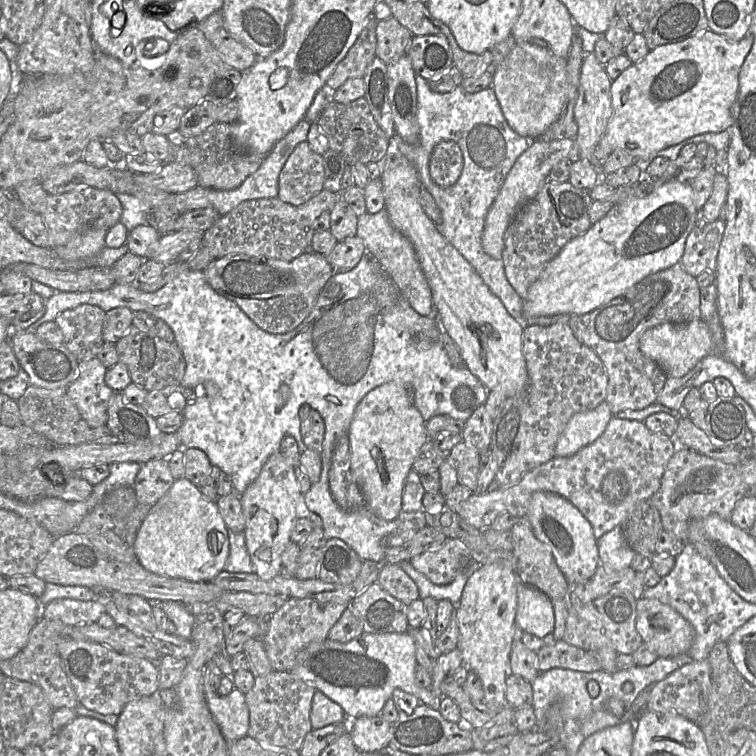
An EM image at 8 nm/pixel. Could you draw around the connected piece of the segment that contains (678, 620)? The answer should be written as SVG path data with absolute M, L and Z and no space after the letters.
M654 598L637 599L636 630L648 649L662 658L687 653L695 636L680 613Z

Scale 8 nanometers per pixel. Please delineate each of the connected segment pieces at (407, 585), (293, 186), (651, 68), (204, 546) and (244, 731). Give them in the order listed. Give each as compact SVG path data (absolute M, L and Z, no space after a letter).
M383 564L377 583L407 606L420 599L416 583L398 564Z
M307 141L302 142L295 147L279 174L277 198L293 206L301 206L323 189L323 157L315 153Z
M708 29L681 42L650 50L642 60L633 63L612 81L612 115L595 149L595 157L606 161L615 149L622 149L635 158L646 158L696 135L718 133L730 128L731 107L738 93L739 73L753 42L754 37L749 31L743 39L733 41Z
M185 477L178 478L143 520L134 544L136 559L146 570L160 576L211 582L224 571L229 557L228 532L217 503L208 500Z
M206 664L204 670L205 698L222 735L229 743L248 735L249 709L245 702L245 694L237 688L233 688L226 696L217 694L209 683L212 672Z

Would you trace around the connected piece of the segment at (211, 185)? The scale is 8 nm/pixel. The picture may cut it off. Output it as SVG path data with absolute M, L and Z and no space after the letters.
M216 122L198 136L186 137L178 130L169 133L167 139L172 147L172 159L169 162L177 162L191 166L197 174L198 185L201 187L214 190L233 190L238 188L247 177L252 175L260 167L266 155L257 154L239 147L234 142L231 127L232 123Z

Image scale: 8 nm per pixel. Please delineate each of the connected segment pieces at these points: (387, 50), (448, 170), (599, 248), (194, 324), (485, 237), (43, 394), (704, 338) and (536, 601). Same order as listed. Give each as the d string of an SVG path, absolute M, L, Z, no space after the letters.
M395 17L383 18L376 26L376 56L391 64L407 53L412 38L413 34Z
M441 141L434 147L430 156L430 176L437 185L449 187L459 179L463 161L463 154L456 142Z
M668 181L643 197L628 197L612 209L584 234L570 240L546 265L523 299L525 317L560 314L583 315L592 312L624 294L645 277L667 269L681 261L686 239L700 217L693 201L689 182Z
M382 209L375 214L366 212L359 216L356 235L365 245L365 254L359 263L350 271L334 273L322 288L310 314L295 329L284 334L272 334L259 328L235 302L210 287L203 271L191 269L181 272L162 288L151 293L140 290L136 283L114 284L108 289L98 291L64 292L32 281L33 292L39 294L46 303L42 317L27 330L36 333L41 324L55 321L63 311L81 304L95 305L105 312L118 307L129 308L132 312L145 311L166 322L172 329L174 341L186 362L180 385L186 392L192 392L182 411L183 423L175 432L181 449L202 450L211 465L217 466L230 478L238 495L243 494L255 481L269 457L280 451L285 436L293 436L300 452L303 452L305 443L301 439L302 420L299 409L304 403L309 404L321 414L325 423L325 436L320 454L321 475L303 495L302 511L316 513L322 518L326 539L341 539L363 561L382 563L386 550L383 539L388 534L403 522L413 523L418 530L427 526L422 503L426 491L421 484L420 475L412 469L404 485L402 511L392 521L378 518L366 505L347 511L336 503L329 490L329 469L335 445L343 435L348 434L357 405L372 389L395 381L406 387L412 386L408 391L425 422L437 415L448 415L466 423L473 412L486 403L488 392L466 366L454 367L441 343L436 340L440 329L437 327L439 322L433 308L430 287L411 241L392 226L387 211Z
M563 138L553 141L544 141L542 139L531 140L530 147L516 159L488 211L482 234L482 247L485 253L494 259L502 259L504 234L509 224L519 208L535 198L548 180L551 169L563 159L569 159L571 163L581 159L579 156L575 156L575 143L573 139Z
M29 385L17 402L23 424L58 445L80 444L112 435L107 425L91 428L87 424L67 395L67 387L45 389Z
M700 319L687 323L663 323L646 330L639 339L640 351L659 365L668 377L682 378L713 352L710 331Z
M519 581L515 622L522 631L541 639L553 633L555 616L551 599L537 588Z

